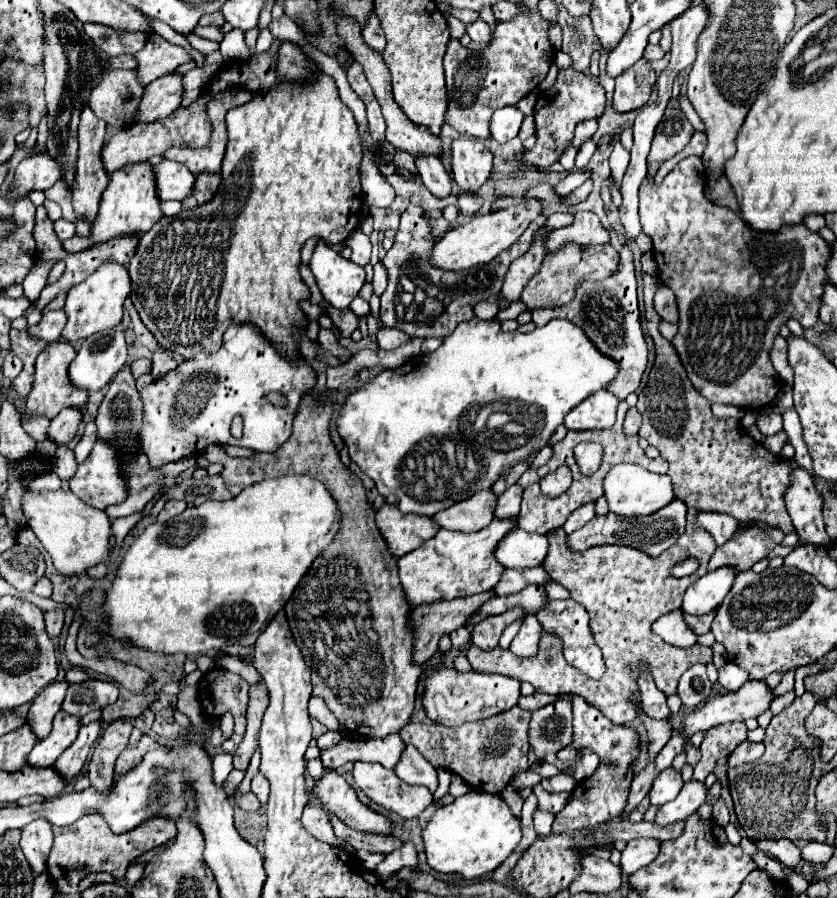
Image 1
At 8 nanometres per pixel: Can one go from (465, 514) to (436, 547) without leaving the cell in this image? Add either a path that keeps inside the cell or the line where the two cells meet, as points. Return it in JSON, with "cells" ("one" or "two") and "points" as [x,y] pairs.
{"cells":"two","points":[[440,529],[446,528],[447,530],[461,532],[478,532],[479,530],[485,528],[485,526],[488,526],[493,521],[494,517]]}

